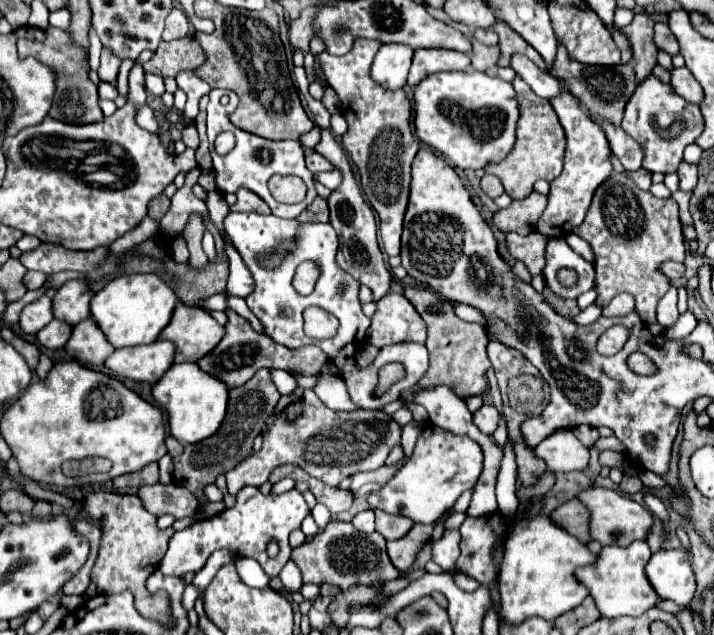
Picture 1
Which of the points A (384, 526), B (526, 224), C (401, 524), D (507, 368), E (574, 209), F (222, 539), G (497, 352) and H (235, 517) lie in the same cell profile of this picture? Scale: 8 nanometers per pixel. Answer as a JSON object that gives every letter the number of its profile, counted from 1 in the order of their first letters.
{"A":1,"B":2,"C":1,"D":3,"E":4,"F":5,"G":3,"H":5}

